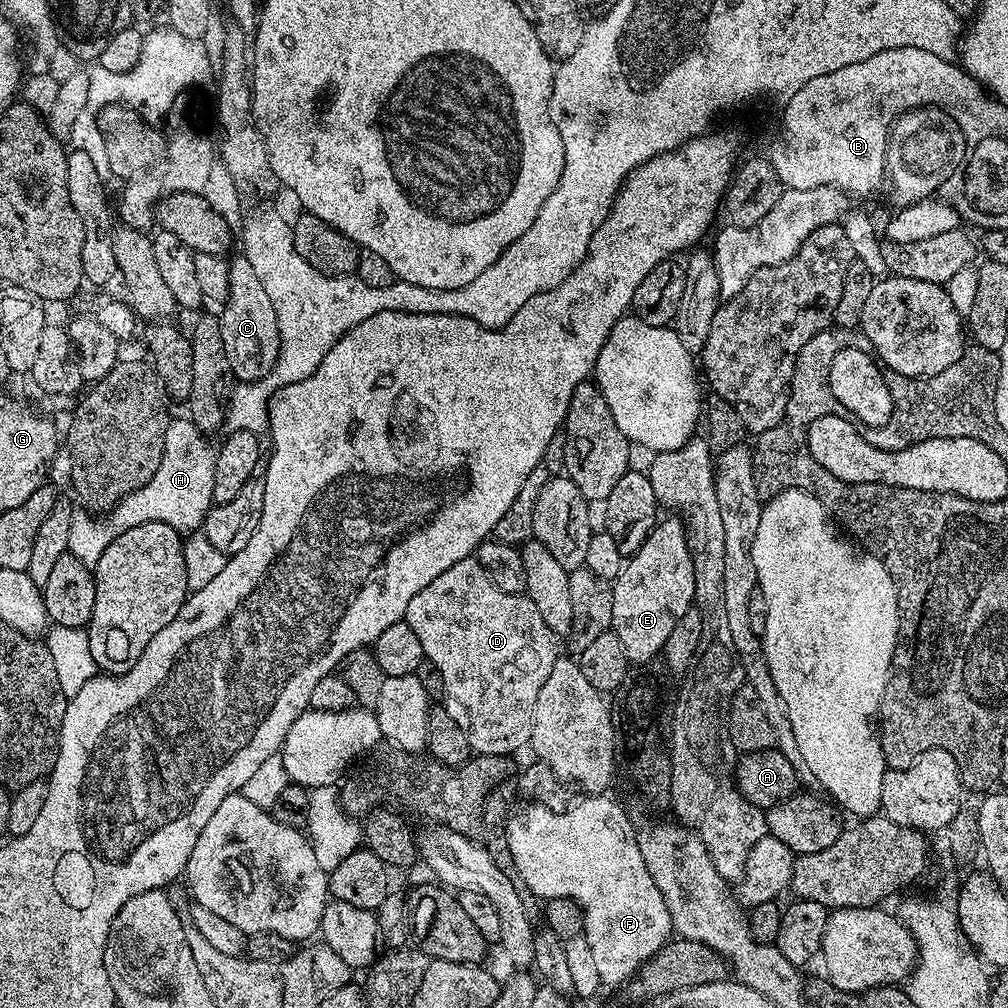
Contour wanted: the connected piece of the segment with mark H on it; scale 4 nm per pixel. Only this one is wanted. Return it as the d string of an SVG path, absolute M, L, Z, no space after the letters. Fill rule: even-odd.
M173 419L164 435L164 453L154 478L146 482L137 492L124 496L103 518L87 510L76 510L70 522L70 542L68 551L78 562L95 569L102 550L126 530L142 526L142 522L166 522L174 530L187 534L201 527L208 511L214 506L214 466L216 452L207 444L205 437L195 431L191 419Z

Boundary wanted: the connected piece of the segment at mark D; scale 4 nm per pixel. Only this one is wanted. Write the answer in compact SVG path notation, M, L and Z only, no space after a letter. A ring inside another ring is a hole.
M469 558L454 562L454 566L438 574L426 590L418 590L418 594L410 598L406 623L418 634L426 659L442 670L442 706L450 718L462 726L462 734L466 734L473 753L511 757L512 752L531 741L538 693L546 678L550 678L550 670L554 670L554 662L558 659L558 637L546 626L542 614L538 614L538 606L534 606L527 594L502 590L476 559Z

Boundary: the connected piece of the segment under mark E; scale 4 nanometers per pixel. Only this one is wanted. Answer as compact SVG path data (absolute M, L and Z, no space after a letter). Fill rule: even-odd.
M679 518L661 519L650 530L646 542L627 557L612 584L612 627L626 650L626 658L636 666L659 657L666 646L666 638L674 631L678 618L693 607L694 562L690 558L684 521Z

